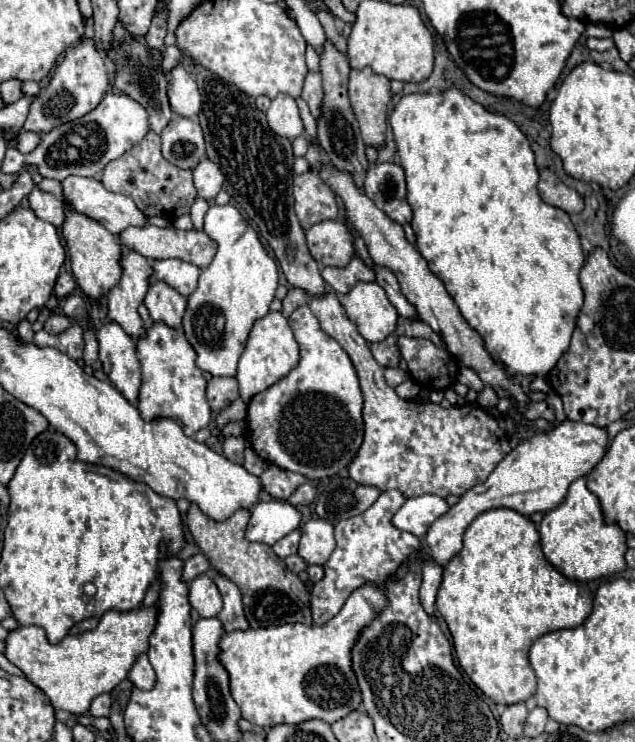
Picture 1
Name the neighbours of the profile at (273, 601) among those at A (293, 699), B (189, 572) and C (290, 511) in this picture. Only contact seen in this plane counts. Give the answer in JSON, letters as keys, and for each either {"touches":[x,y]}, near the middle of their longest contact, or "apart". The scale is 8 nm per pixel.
{"A":{"touches":[281,624]},"B":{"touches":[207,559]},"C":{"touches":[249,539]}}

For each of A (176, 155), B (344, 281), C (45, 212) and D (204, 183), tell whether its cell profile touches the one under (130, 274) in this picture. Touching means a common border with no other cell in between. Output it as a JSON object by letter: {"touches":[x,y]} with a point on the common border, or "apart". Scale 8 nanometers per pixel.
{"A":"apart","B":"apart","C":"apart","D":"apart"}

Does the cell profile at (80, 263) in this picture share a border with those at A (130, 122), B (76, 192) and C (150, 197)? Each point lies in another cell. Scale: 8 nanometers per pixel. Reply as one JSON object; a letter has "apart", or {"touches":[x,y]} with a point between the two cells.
{"A":{"touches":[52,178]},"B":{"touches":[85,213]},"C":"apart"}

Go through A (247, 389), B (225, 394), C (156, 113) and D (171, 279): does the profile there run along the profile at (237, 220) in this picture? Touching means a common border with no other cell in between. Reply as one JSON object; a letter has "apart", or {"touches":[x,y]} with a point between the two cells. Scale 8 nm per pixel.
{"A":{"touches":[247,341]},"B":{"touches":[224,376]},"C":"apart","D":{"touches":[197,283]}}

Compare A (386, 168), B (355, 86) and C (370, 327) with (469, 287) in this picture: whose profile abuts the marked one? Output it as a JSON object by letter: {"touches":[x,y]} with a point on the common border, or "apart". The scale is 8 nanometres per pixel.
{"A":{"touches":[406,190]},"B":{"touches":[387,117]},"C":"apart"}

